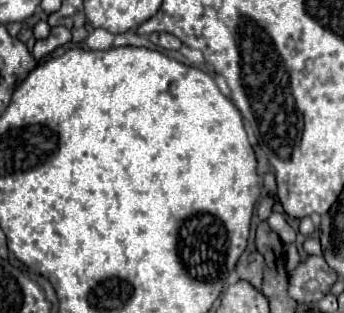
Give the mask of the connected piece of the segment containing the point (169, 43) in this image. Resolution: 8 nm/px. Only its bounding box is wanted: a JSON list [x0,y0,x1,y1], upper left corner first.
[158,33,182,49]

